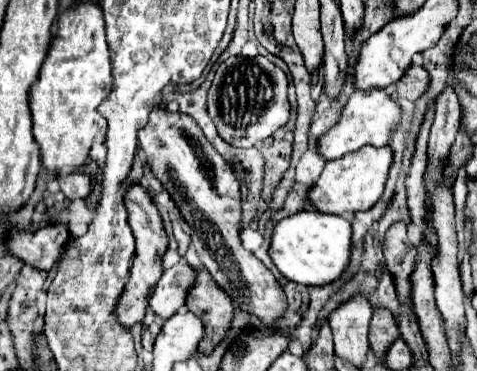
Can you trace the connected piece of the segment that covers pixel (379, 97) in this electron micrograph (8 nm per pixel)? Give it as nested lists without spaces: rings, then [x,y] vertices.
[[[383,89],[355,91],[343,109],[341,121],[325,137],[319,139],[319,151],[325,159],[331,161],[331,159],[339,159],[347,153],[353,153],[369,143],[375,147],[387,145],[391,141],[391,137],[395,135],[399,123],[401,123],[401,107]]]

